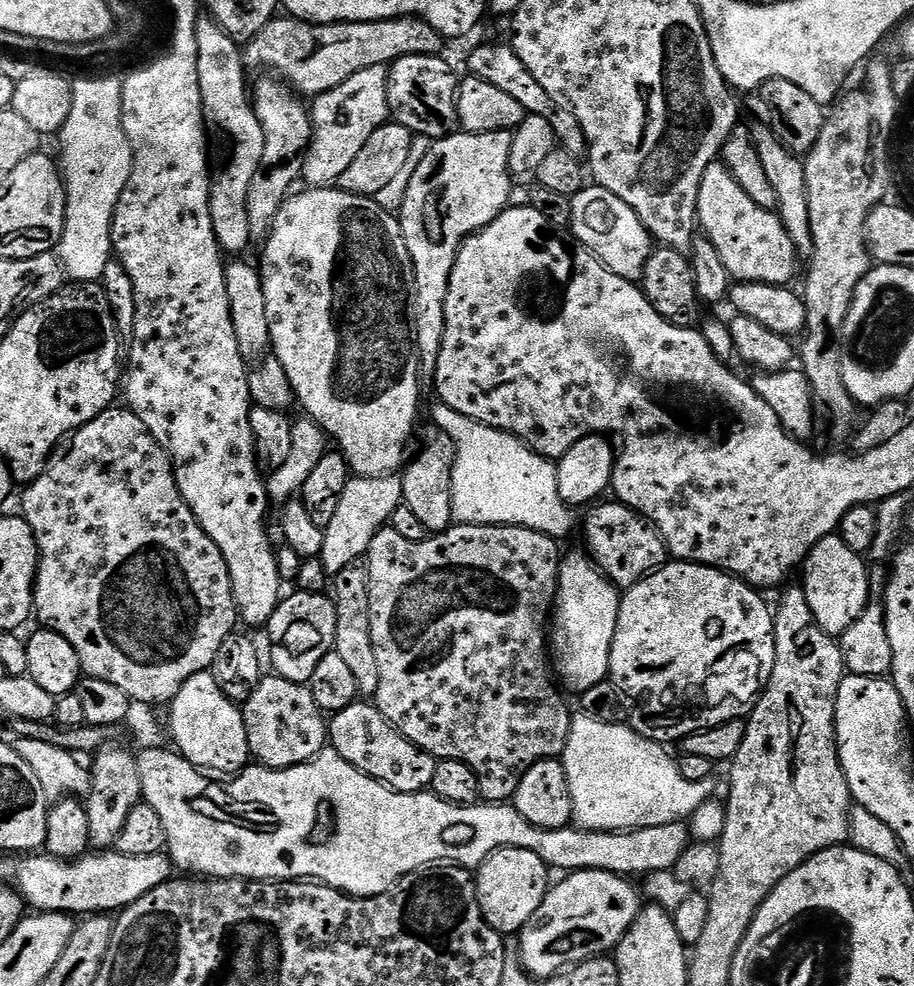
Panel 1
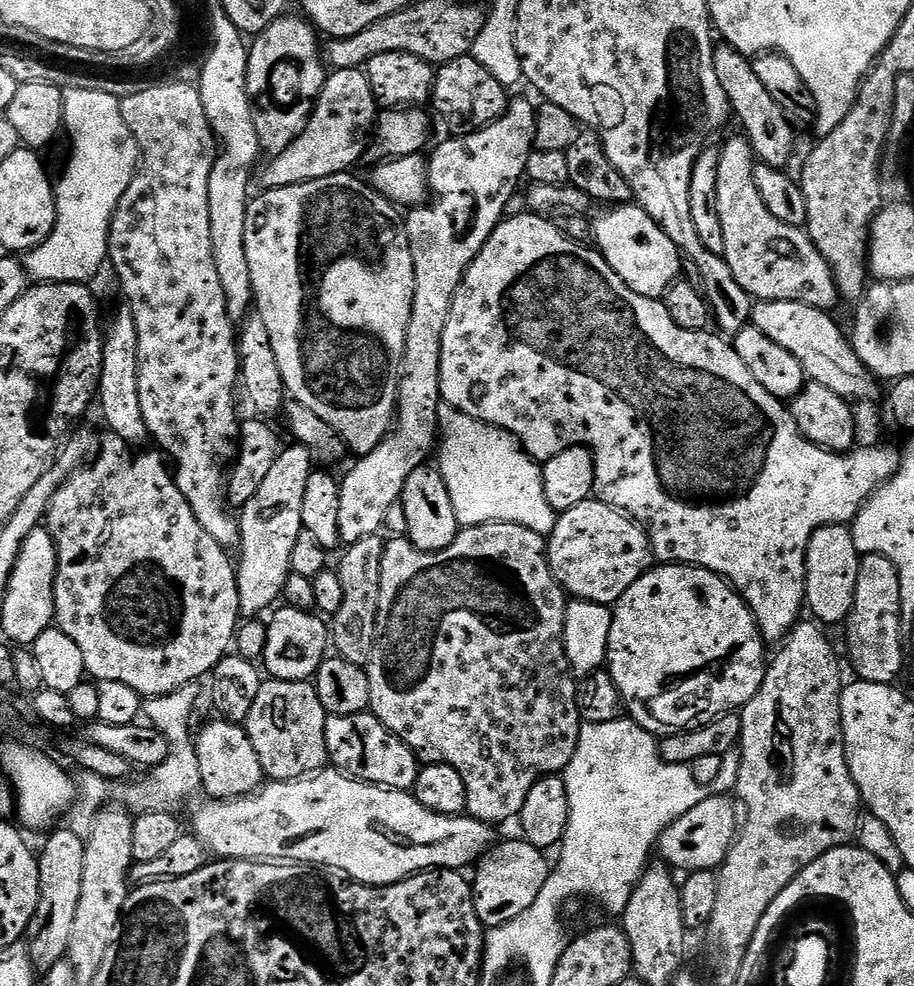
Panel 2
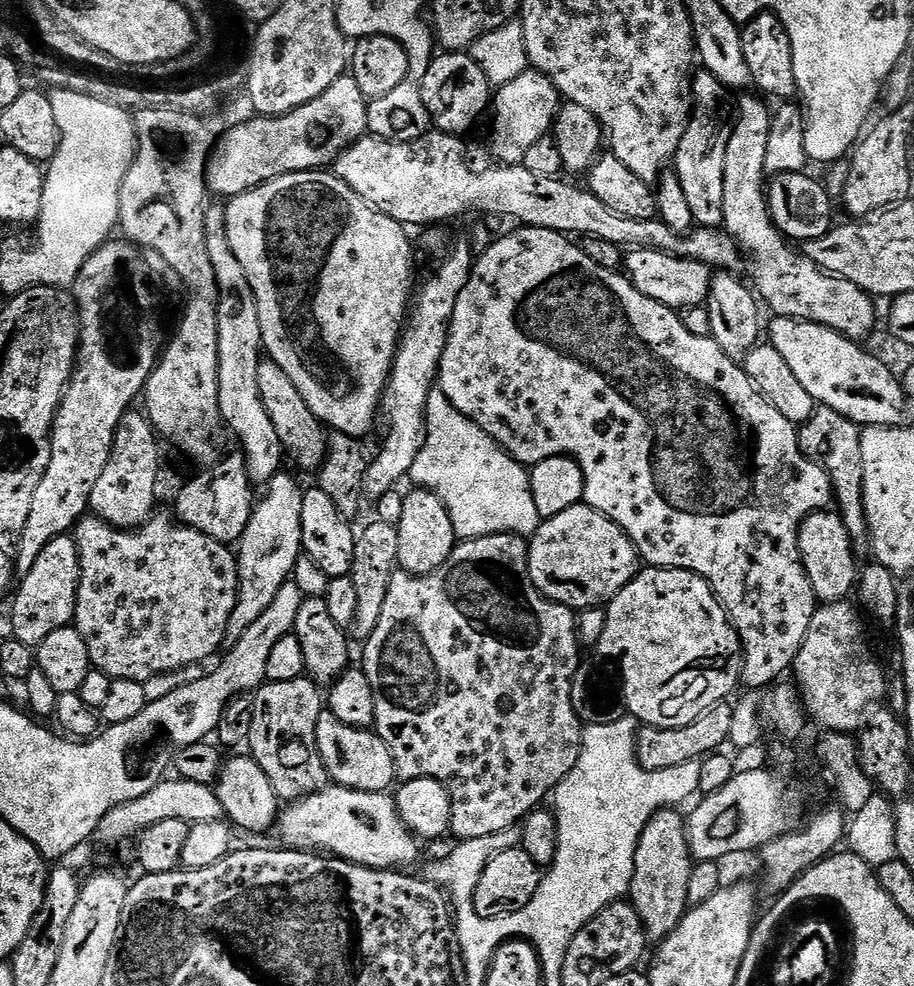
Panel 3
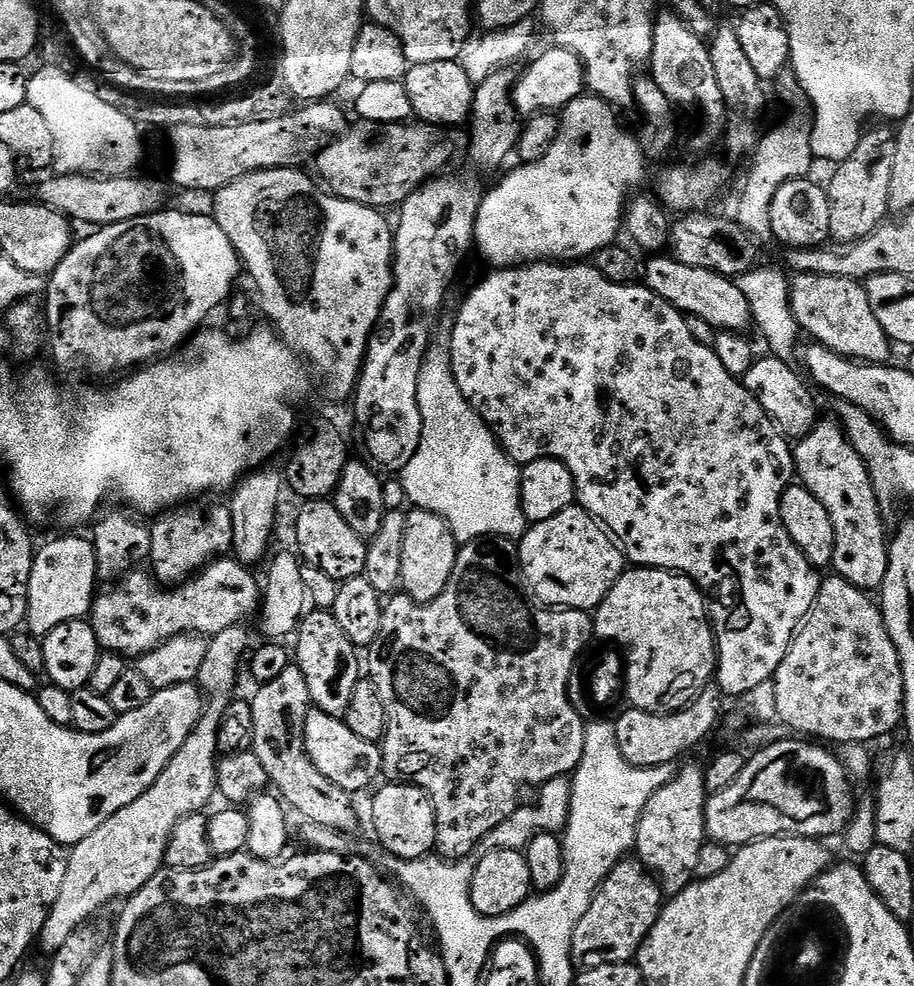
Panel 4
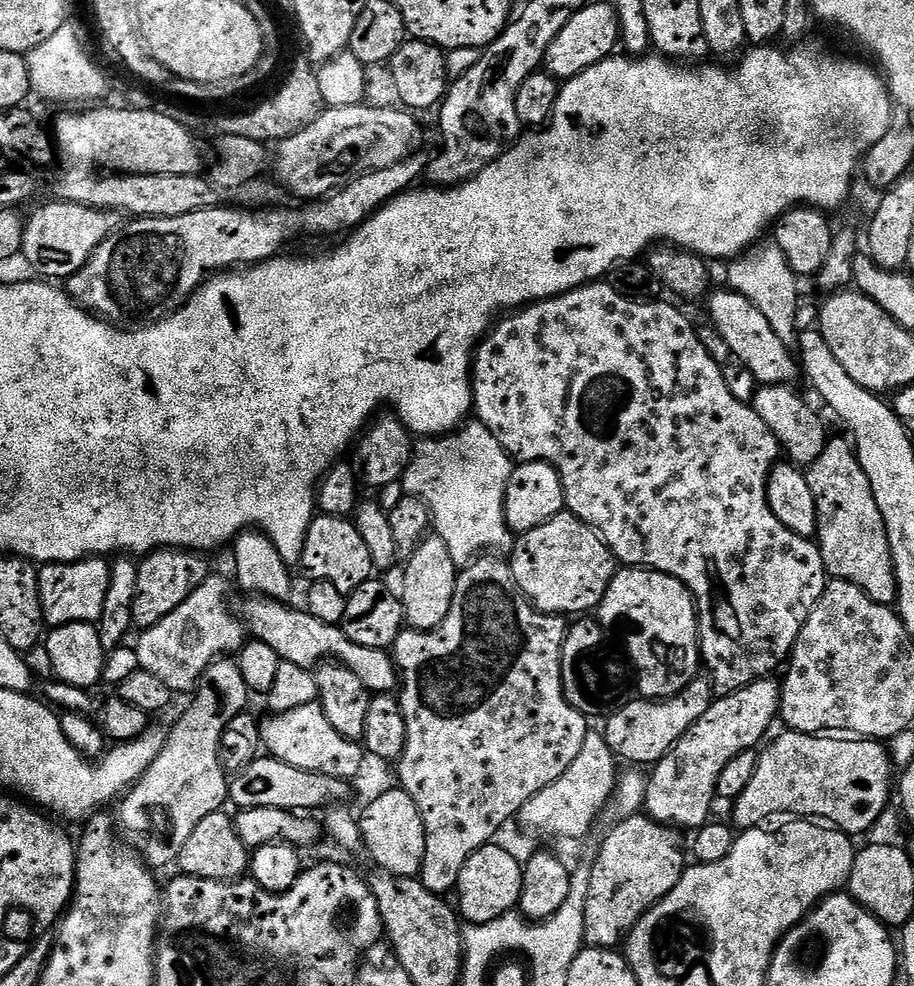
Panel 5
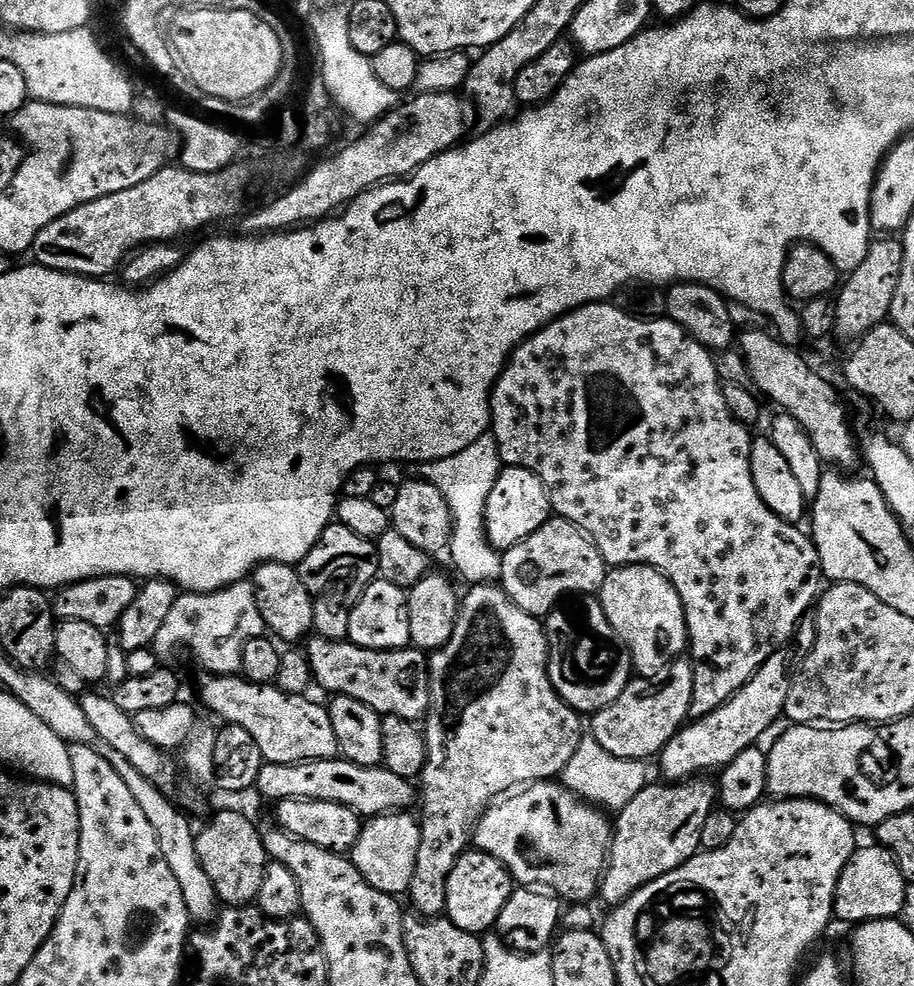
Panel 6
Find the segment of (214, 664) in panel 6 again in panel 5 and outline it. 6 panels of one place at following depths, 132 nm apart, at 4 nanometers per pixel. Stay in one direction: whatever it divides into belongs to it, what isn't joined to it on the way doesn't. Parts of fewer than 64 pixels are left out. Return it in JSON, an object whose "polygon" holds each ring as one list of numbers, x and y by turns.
{"polygon":[[216,574,209,575,206,582,196,584,192,592,162,622,139,633,140,641,134,644,138,662,143,671,155,674,166,682,174,694,191,693,199,684,204,671,215,660,235,653,245,643,246,629,241,617,232,613,228,605,228,584]]}

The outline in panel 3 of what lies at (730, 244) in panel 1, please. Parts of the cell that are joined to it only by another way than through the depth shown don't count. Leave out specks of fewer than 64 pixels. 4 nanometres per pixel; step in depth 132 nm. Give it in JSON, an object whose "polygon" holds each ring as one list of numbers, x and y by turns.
{"polygon":[[744,94,740,100,740,108,738,104,738,111,735,113,732,121,732,133,730,134,730,142,726,146,726,198,724,199,724,223,722,225,725,232,728,232,736,240,736,246,740,249,741,253,752,263,752,280,755,291,758,293,759,299,765,305,769,304,773,308,773,313,776,316,793,316,796,320,813,320,815,324,826,326,830,330,834,330,838,334,842,334,848,340,855,340,857,342,864,342,864,339,871,334,876,328,876,308,874,305,873,297,869,296,867,292,861,290,858,286,854,286,854,282,846,282,840,279,839,276,832,276,828,272,824,272,821,268,817,268,814,262,810,262,810,258,806,258,803,251,797,250,796,252,786,243,786,237,777,230,775,224,772,222,772,216,768,213,768,202,766,199,766,173,764,170,764,163,766,162,766,142,770,139,770,122,772,121,772,112,763,104,765,101,759,95,748,96,752,94]]}

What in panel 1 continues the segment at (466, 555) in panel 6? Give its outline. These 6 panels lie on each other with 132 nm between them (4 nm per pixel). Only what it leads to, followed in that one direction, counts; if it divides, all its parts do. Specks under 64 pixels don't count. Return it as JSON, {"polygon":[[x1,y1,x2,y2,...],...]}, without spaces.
{"polygon":[[436,402,433,403,432,420,436,423,435,427,439,431,447,434,454,442,456,447,456,465,452,471,452,518,457,525,462,524,479,524,481,526,507,526,509,524,517,524,520,528,529,528,530,530,538,530,542,534,552,537,553,540,563,541,563,536,568,536,572,532,572,512,573,509,565,504,563,498,558,494,558,474,556,473,556,464,549,457,540,455,539,452,532,451,524,441,512,435,511,432,500,432,496,428,491,428,485,424,478,423,477,420,466,418,462,414,458,414,458,410,450,410,450,406]]}

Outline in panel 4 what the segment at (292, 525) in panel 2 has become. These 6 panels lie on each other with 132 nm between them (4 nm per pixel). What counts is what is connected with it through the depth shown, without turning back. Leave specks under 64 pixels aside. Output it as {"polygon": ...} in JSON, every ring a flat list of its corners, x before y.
{"polygon":[[244,626,227,628,222,630,222,634,208,640,208,653,206,658,202,658,202,670,198,670,195,678,195,683,206,693,204,713,198,726,190,734,190,738,186,738,186,742,182,742,182,750,178,750,178,754,174,754,174,758,170,758,166,770,162,770,162,774,158,774,154,786,150,786,150,790,146,790,146,794,134,798,134,802,130,802,130,806,122,806,122,810,118,810,118,814,106,818,106,822,102,822,102,826,98,826,98,830,94,830,94,834,86,834,86,838,82,838,82,842,71,845,70,851,67,853,68,865,66,866,66,878,62,882,62,891,58,894,38,937,38,948,45,952,45,957,51,958,56,955,58,950,62,950,62,946,66,946,70,934,85,927,91,921,88,919,99,908,106,907,111,900,121,899,120,901,123,901,138,890,142,890,142,886,146,886,146,882,150,882,150,878,154,878,156,873,165,867,164,855,168,849,170,836,174,834,174,828,178,826,178,822,182,822,182,818,190,818,190,814,195,812,203,813,204,807,211,802,212,795,214,797,217,795,218,753,216,743,218,742,218,726,234,699,232,691,235,690,236,679,240,676,240,659,244,655,247,657,250,652,246,629,247,627]]}

